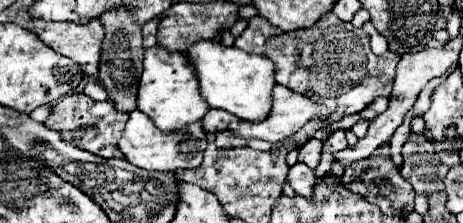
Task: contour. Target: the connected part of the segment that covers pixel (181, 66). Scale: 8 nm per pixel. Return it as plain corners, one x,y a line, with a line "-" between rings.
150,47
144,53
144,71
138,83
138,95
136,95
136,107
146,113
158,129
162,131
178,131
206,115
210,109
206,101
200,97
198,91
198,79
194,75
192,65
186,61
186,57
178,51
168,51
164,47

